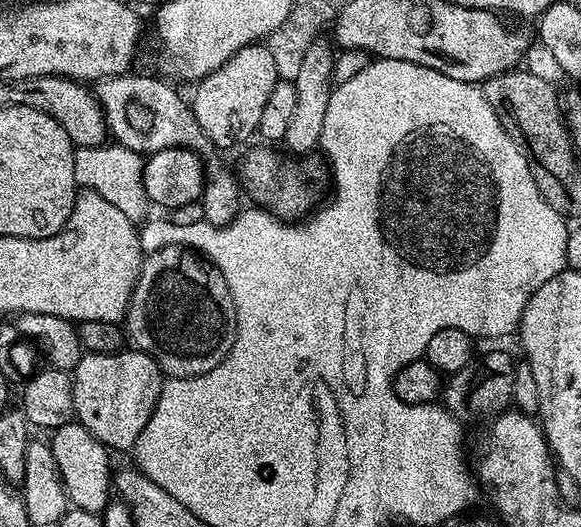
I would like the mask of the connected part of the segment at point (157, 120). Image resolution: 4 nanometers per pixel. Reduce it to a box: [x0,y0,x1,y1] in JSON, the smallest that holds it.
[93,74,216,157]

